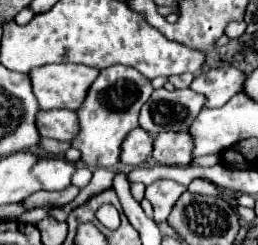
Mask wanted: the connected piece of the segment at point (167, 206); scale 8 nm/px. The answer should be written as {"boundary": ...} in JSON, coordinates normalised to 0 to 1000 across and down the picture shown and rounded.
{"boundary":[[[605,739],[581,763],[566,763],[566,812],[597,845],[597,902],[628,910],[651,894],[682,812],[721,780],[713,755],[674,739]]]}

